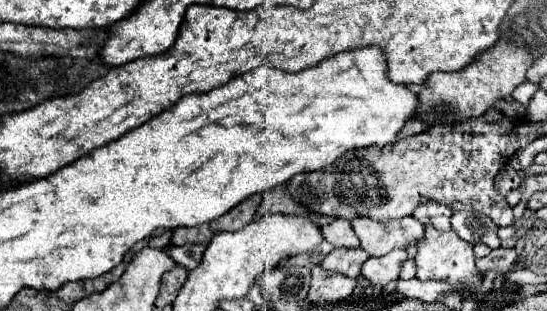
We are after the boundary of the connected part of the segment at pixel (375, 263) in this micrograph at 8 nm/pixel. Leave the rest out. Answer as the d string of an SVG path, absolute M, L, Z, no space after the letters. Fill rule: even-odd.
M397 248L397 250L391 250L389 254L385 256L379 256L379 258L369 258L365 264L363 264L363 270L361 274L375 286L385 286L389 284L391 280L397 280L399 278L399 272L401 272L401 266L403 262L407 260L407 250L405 248Z

